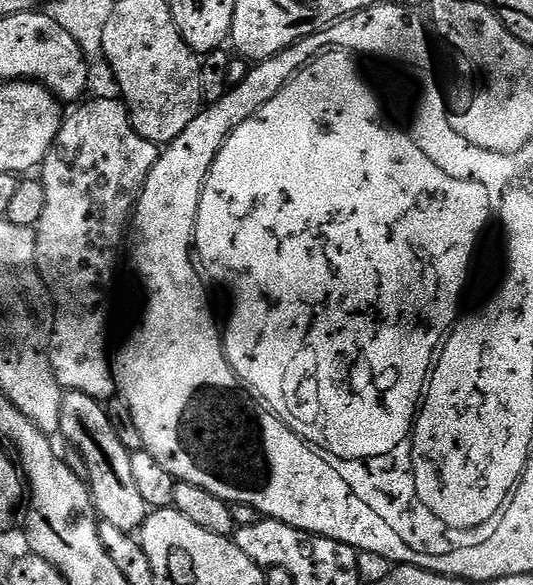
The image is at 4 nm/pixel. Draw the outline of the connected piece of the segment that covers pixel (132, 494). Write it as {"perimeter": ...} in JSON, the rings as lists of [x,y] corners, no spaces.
{"perimeter":[[[66,392],[61,401],[58,434],[64,435],[71,442],[68,444],[81,453],[85,469],[89,469],[86,482],[91,488],[96,516],[116,529],[138,532],[147,520],[149,508],[141,498],[133,478],[131,452],[125,449],[125,445],[121,445],[121,441],[117,441],[117,433],[113,433],[113,425],[109,425],[106,406],[93,397],[85,397],[85,393]]]}

